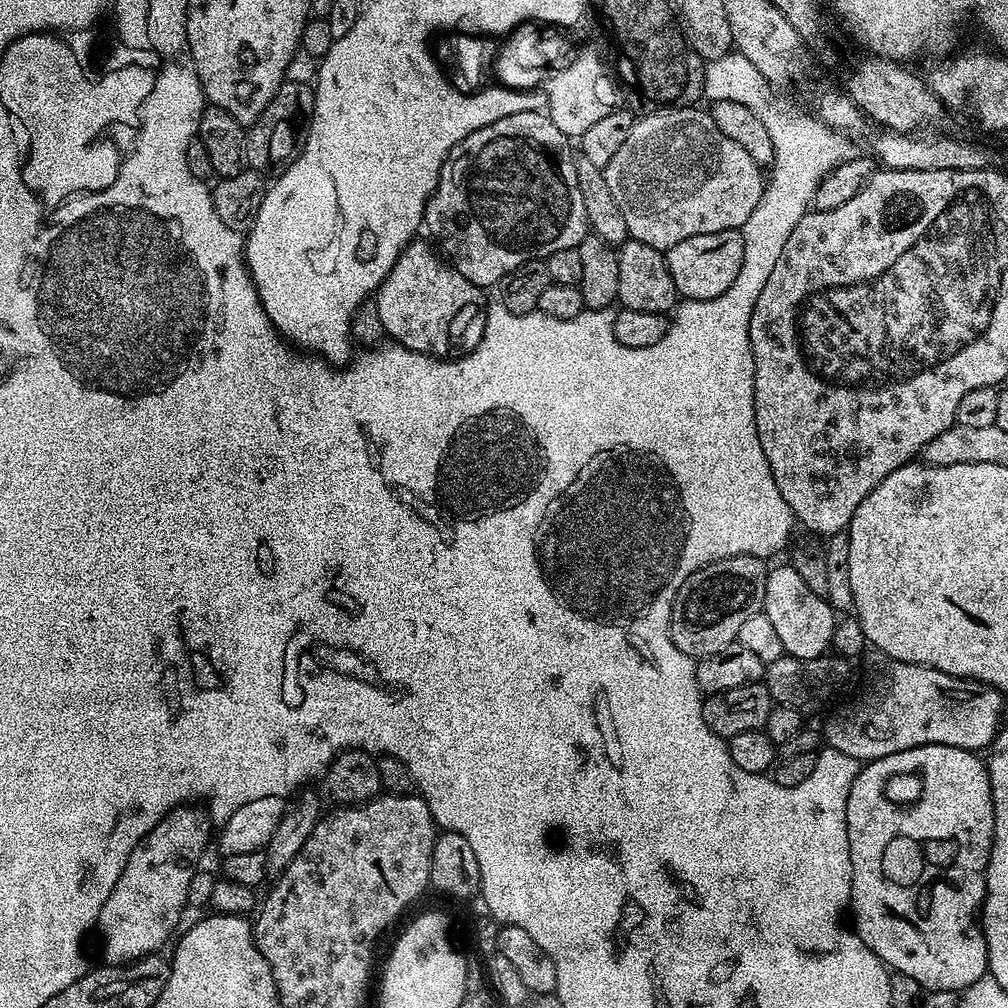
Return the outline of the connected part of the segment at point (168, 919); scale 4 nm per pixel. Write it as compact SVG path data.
M203 807L174 808L142 838L140 847L132 851L114 890L110 890L110 898L106 898L106 906L100 911L98 929L109 965L131 964L149 953L161 951L180 915L186 912L186 890L190 890L190 878L198 870L196 863L208 844L208 835L213 835L212 827L213 821Z

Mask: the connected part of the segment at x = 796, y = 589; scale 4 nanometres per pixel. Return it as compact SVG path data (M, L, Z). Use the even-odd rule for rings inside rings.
M784 562L781 568L773 567L769 571L762 610L766 618L770 618L787 655L794 658L818 658L822 654L820 644L831 645L838 621L837 613L825 597L814 594L814 590L806 586L804 576L798 574L791 563Z

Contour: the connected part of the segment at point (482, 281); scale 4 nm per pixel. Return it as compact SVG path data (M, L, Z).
M543 111L519 112L474 130L448 151L438 186L424 207L423 227L426 232L428 228L439 251L462 278L488 290L529 260L544 260L554 250L579 248L590 229L582 206L582 190L578 190L574 148L568 144L570 137L562 134Z

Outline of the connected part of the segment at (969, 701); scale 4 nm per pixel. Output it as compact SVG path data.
M888 660L885 665L880 677L872 684L872 693L849 716L844 716L829 726L826 744L837 754L850 754L850 758L867 762L923 744L941 744L976 752L981 750L980 748L987 749L995 740L997 732L1002 727L1000 715L1004 712L1005 700L997 688L991 688L989 684L982 684L978 680L963 680L961 676L951 676L942 670L922 664Z

